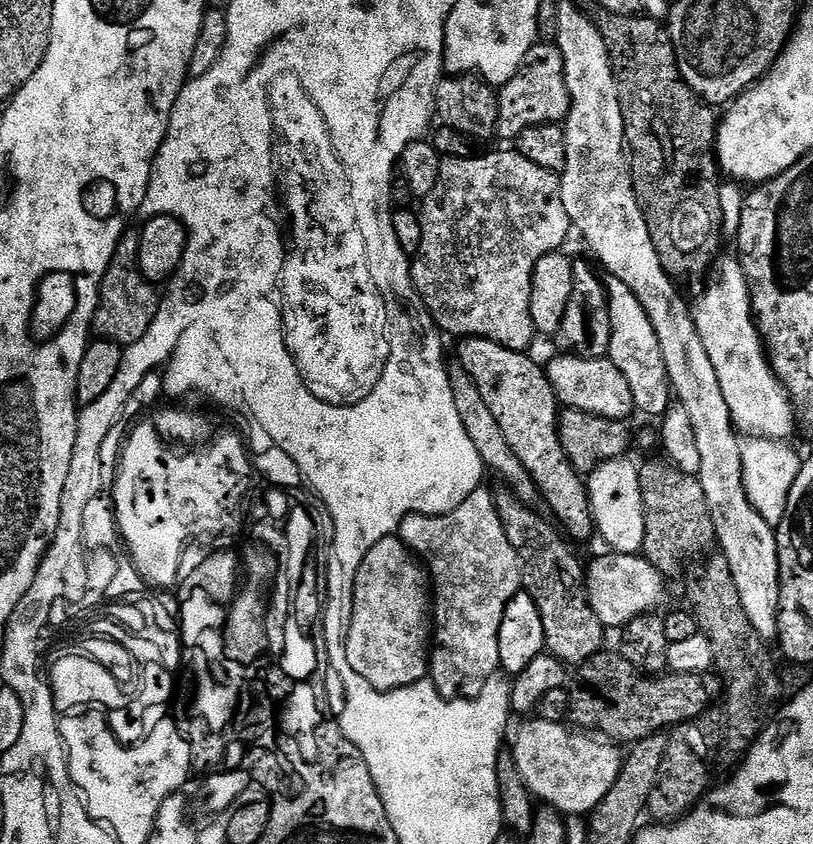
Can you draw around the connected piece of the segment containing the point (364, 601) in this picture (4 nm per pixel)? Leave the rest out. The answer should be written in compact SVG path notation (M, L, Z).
M399 535L382 538L382 542L378 542L378 546L374 546L374 550L366 554L356 575L346 663L380 692L408 687L425 679L429 675L430 649L434 644L433 603L434 592L430 587L429 573L416 553Z

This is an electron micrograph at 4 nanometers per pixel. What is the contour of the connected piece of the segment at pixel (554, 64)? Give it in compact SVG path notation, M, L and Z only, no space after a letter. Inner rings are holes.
M550 42L536 43L526 54L524 64L520 67L520 72L510 82L506 82L498 92L498 103L500 105L500 127L498 129L499 139L515 141L523 132L530 127L540 125L559 125L568 119L568 112L572 109L573 93L568 92L568 80L563 64L563 56L557 45Z

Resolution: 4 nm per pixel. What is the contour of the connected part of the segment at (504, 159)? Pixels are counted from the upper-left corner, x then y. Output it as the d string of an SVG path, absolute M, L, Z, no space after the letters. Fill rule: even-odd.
M511 150L511 152L492 152L489 156L456 156L453 160L445 159L440 166L440 178L434 190L422 201L422 207L424 208L420 212L420 253L414 256L412 260L412 285L416 288L416 295L422 301L426 307L432 311L431 319L436 322L439 331L441 333L447 333L449 337L455 338L455 336L460 336L459 338L479 338L482 340L493 340L498 342L502 346L506 346L510 350L515 352L527 353L529 351L528 347L532 344L532 339L537 339L538 333L534 322L532 321L532 311L530 310L530 302L532 301L532 279L534 278L534 270L538 266L538 262L546 254L555 252L557 250L563 249L565 246L564 239L568 236L568 231L571 233L573 231L574 225L572 220L568 216L568 210L564 202L564 185L562 183L561 177L557 173L552 172L549 169L543 169L542 166L535 165L534 162L528 160L526 157L522 156L520 152L516 150Z

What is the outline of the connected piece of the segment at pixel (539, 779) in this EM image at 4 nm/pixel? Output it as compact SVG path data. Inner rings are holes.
M552 720L530 721L516 740L516 769L536 800L546 800L545 803L551 809L561 814L588 814L599 806L602 798L606 798L614 786L620 773L622 757L615 743L597 738L584 730L573 730L565 724L555 724Z

